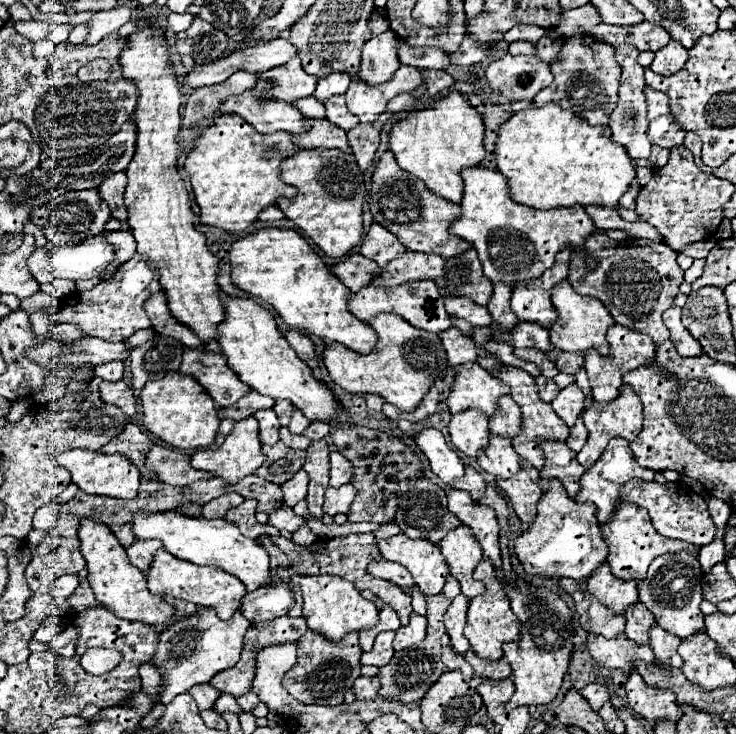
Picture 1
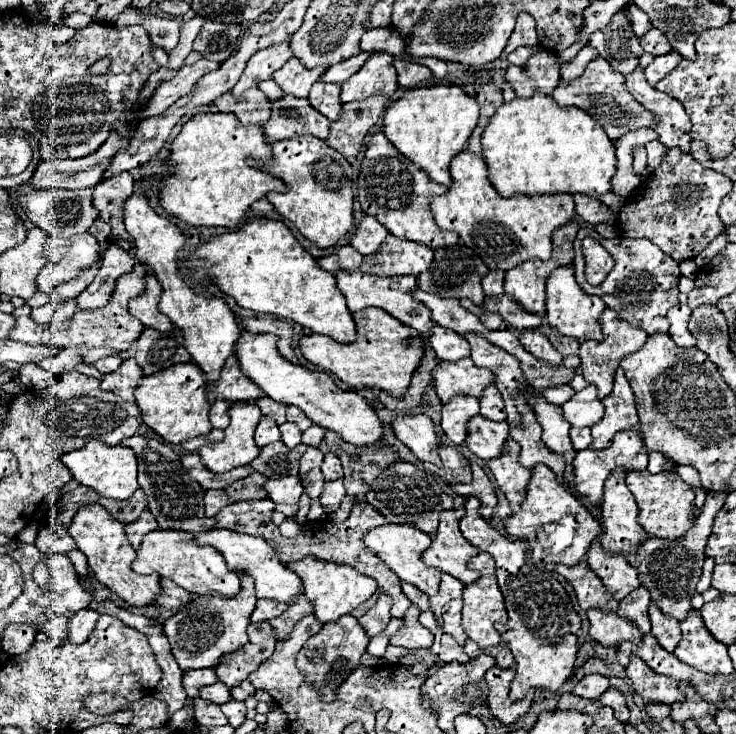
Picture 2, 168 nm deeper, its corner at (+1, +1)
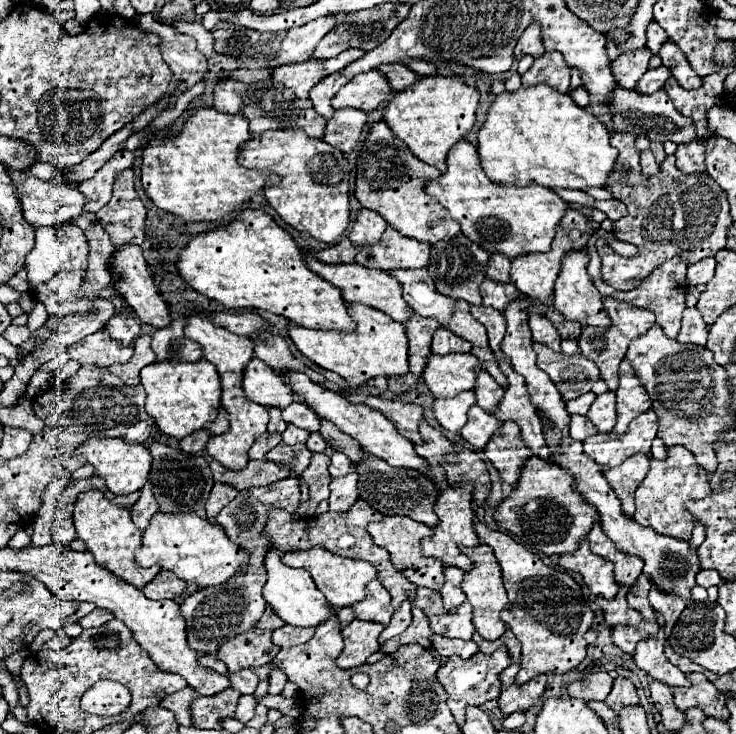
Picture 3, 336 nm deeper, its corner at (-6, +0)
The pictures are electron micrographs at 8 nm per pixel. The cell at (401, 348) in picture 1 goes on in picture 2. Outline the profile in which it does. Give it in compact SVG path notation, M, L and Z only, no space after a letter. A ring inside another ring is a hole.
M366 307L354 313L354 321L358 327L358 339L352 345L338 343L330 337L322 335L304 335L300 339L302 355L314 365L334 373L348 387L378 387L380 391L390 393L396 399L402 399L410 387L414 371L420 367L428 337L420 335L416 329L406 327L390 313L382 309Z

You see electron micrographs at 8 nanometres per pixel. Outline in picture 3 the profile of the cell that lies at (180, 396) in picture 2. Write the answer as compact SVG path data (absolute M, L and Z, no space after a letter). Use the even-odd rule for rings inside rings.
M201 358L197 362L153 362L141 370L141 384L147 392L145 412L155 420L161 432L177 440L201 430L205 424L213 422L221 408L221 380L217 368Z

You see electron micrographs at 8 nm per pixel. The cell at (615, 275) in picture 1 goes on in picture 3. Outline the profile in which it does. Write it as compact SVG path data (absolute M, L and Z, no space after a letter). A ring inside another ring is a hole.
M597 230L597 232L589 238L589 244L587 244L587 252L589 252L589 256L591 256L591 262L589 262L587 270L589 270L589 274L591 274L591 278L593 278L595 286L597 286L597 290L599 290L603 296L611 296L611 298L615 298L615 300L623 300L623 302L629 302L629 304L633 304L633 306L647 308L647 310L655 312L657 324L665 330L665 334L667 334L669 338L677 338L679 328L681 328L681 314L683 314L683 310L685 310L685 294L687 294L687 280L685 280L687 258L675 256L675 258L663 262L657 270L653 270L653 274L651 274L647 280L643 280L643 284L641 284L639 288L635 288L635 290L631 290L631 292L619 292L619 290L615 290L613 286L609 286L609 284L601 278L601 258L599 258L599 254L597 254L597 248L595 248L595 242L597 242L599 236L611 238L609 244L611 244L611 248L617 250L617 252L623 252L623 254L633 254L633 252L637 252L635 246L623 244L621 240L615 240L615 236L609 236L609 234L605 234L603 230Z

